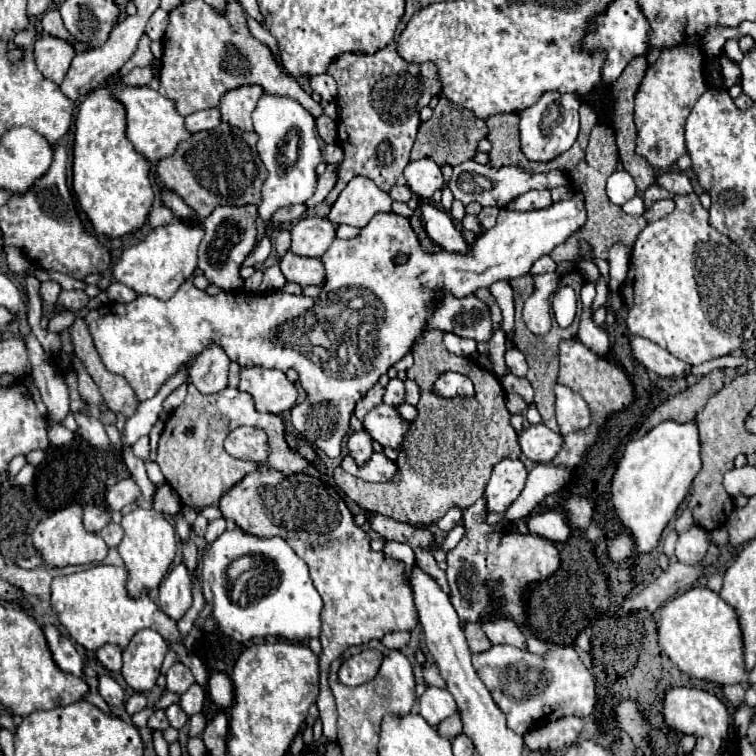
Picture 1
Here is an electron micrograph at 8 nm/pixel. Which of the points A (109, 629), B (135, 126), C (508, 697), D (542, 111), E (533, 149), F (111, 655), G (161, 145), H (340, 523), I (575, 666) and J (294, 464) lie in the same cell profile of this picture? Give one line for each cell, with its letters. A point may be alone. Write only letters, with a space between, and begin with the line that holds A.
A
B G
C I
D E
F
H
J

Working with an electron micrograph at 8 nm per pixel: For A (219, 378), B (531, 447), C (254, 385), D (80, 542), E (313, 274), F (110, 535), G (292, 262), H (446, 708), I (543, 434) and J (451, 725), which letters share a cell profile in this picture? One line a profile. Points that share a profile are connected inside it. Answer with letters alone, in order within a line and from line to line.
A
B I
C
D
E G
F
H
J

